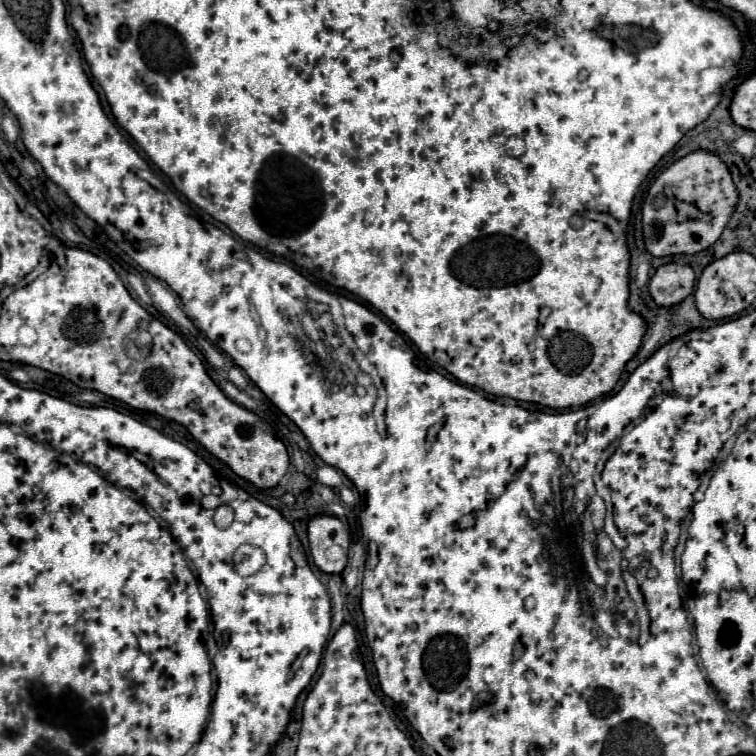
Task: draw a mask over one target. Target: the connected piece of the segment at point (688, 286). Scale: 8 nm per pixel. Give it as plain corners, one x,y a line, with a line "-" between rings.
669,262
665,266
659,266
655,276
649,282
649,294
655,300
657,306
671,308
681,304
695,286
695,274
685,264

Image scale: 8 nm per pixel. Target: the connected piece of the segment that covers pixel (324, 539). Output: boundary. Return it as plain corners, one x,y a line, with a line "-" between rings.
315,516
309,522
309,544
313,562
327,574
341,574
348,562
351,540
346,526
335,516

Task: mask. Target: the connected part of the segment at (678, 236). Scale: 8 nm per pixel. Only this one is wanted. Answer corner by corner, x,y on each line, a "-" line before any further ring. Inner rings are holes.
705,150
687,154
685,158
671,164
663,174
659,174
659,178
651,184
645,196
645,202
641,208
641,214
643,214
641,224
643,224
643,240
645,240
647,252
655,258
663,258
663,256
683,256
683,254
693,256
709,248
721,236
735,208
735,202
737,202
737,190
735,190
735,184
731,180
727,166
715,154
705,152
-
671,198
677,198
687,204
695,204
699,212
711,216
711,220
709,222
693,220
693,222
683,222
683,224
675,222
677,210

